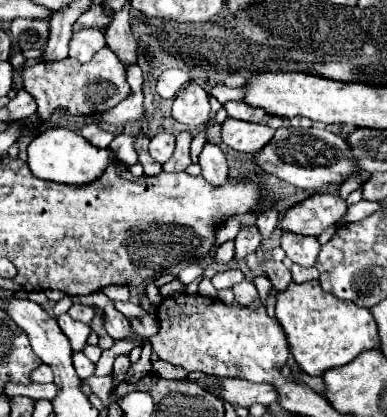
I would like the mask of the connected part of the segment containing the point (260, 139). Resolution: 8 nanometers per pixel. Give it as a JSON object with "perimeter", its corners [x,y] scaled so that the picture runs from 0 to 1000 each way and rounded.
{"perimeter":[[[587,283],[571,297],[576,341],[638,369],[664,369],[705,331],[705,321],[711,312],[695,307],[690,297],[659,297],[659,293],[607,288],[607,283]]]}

